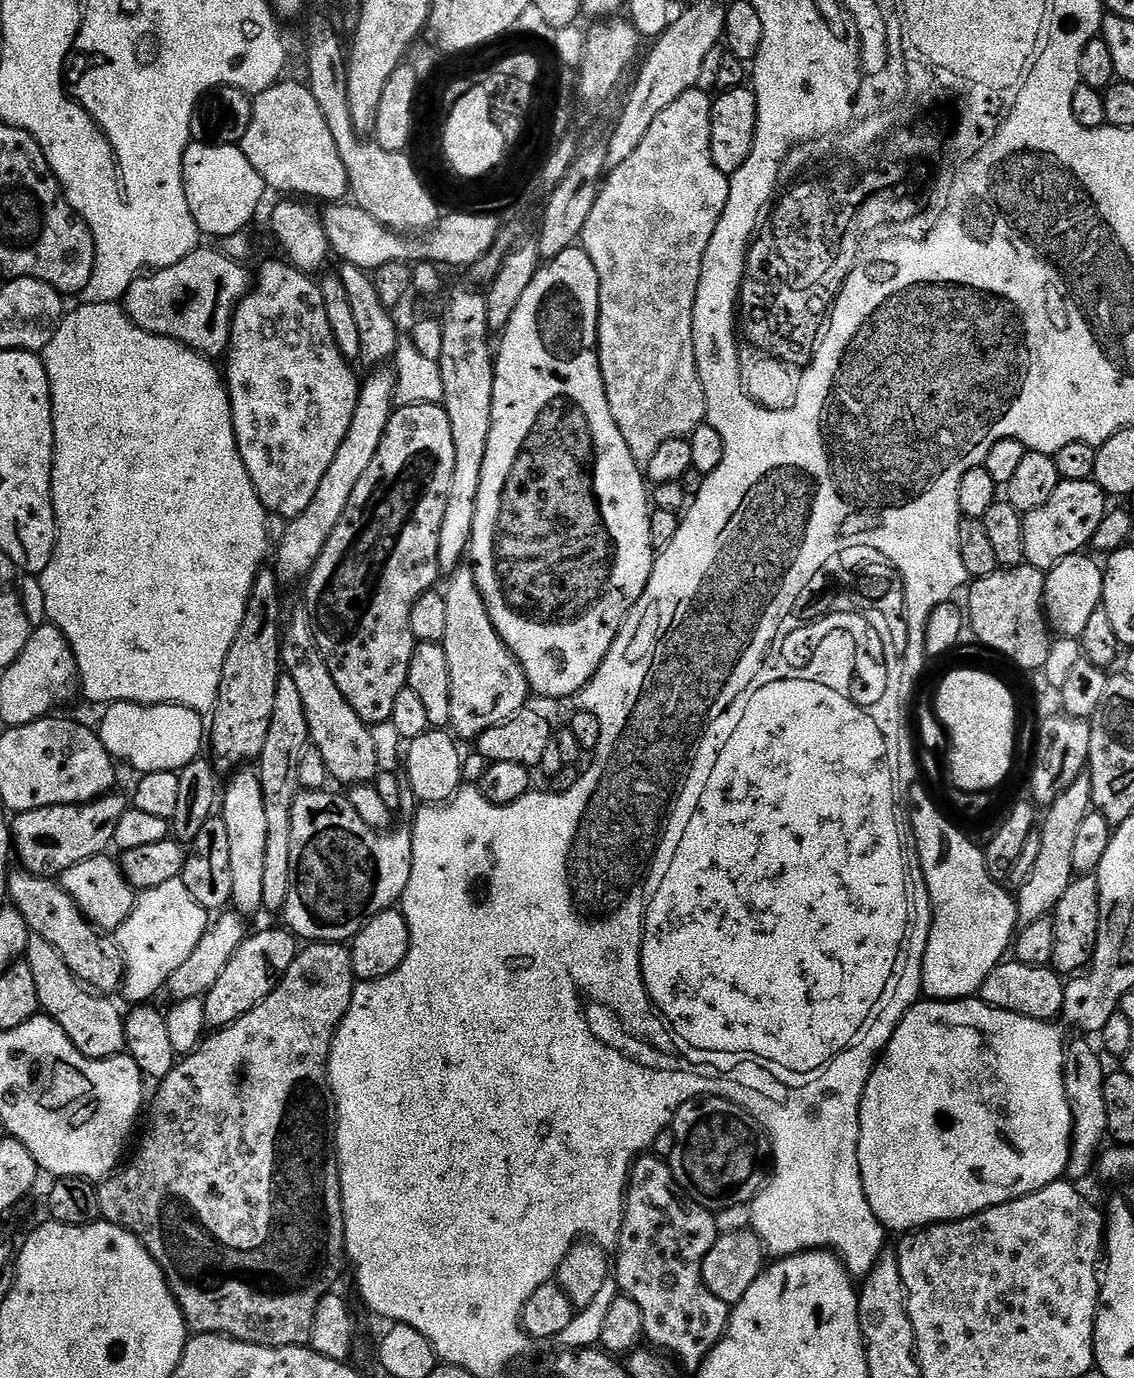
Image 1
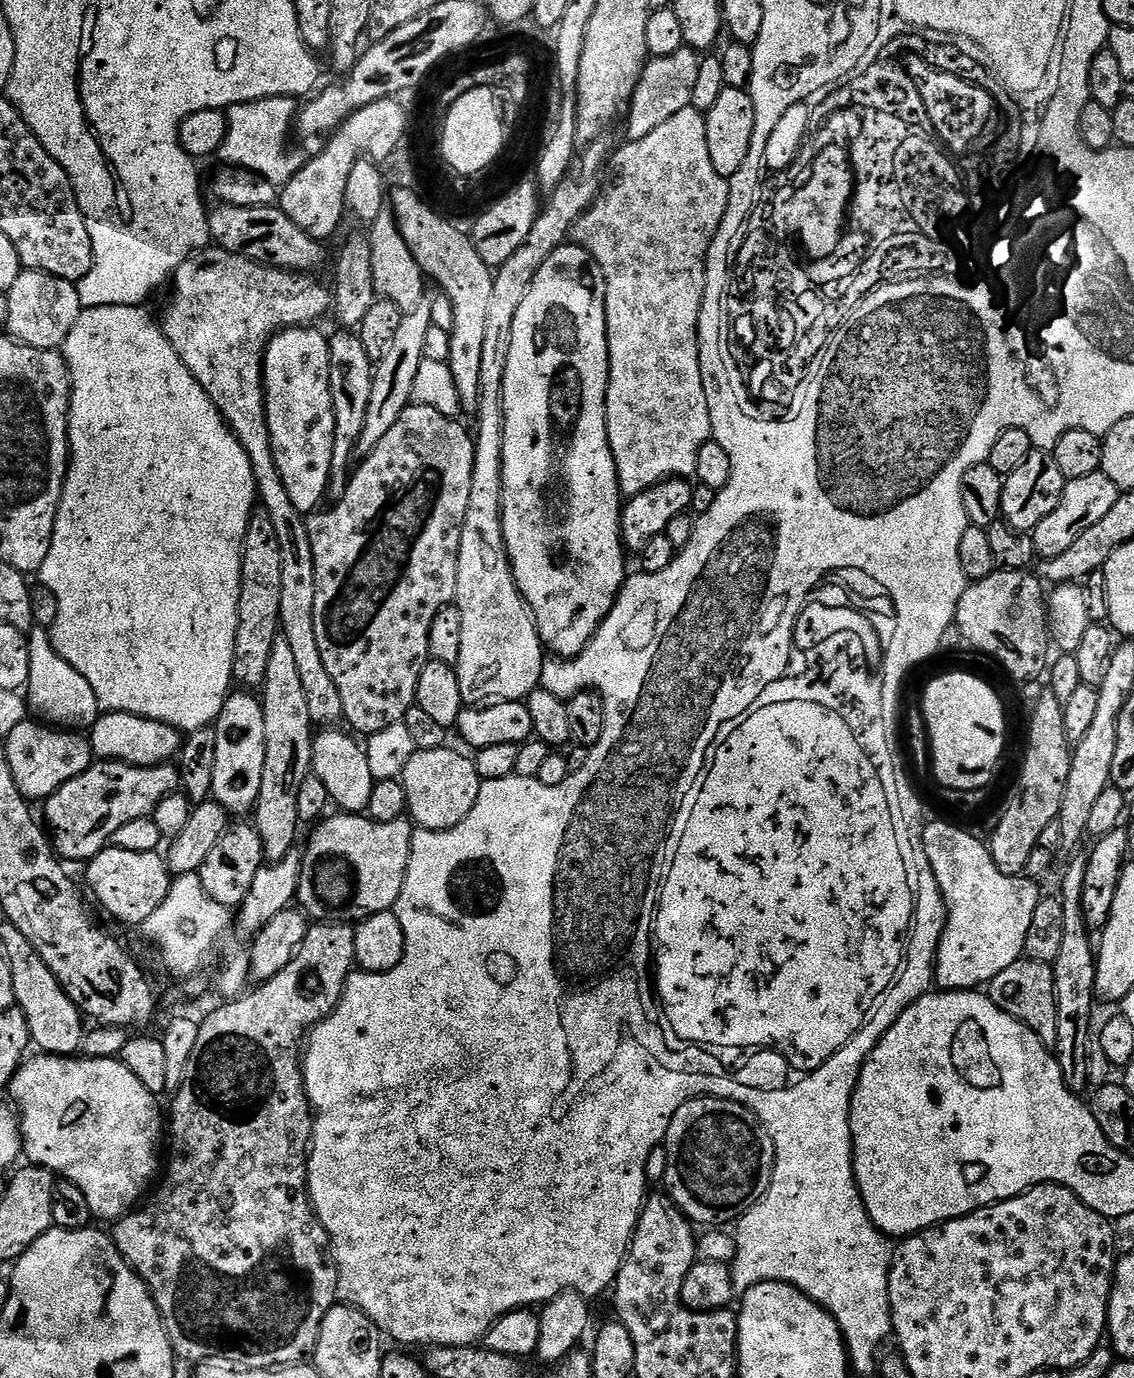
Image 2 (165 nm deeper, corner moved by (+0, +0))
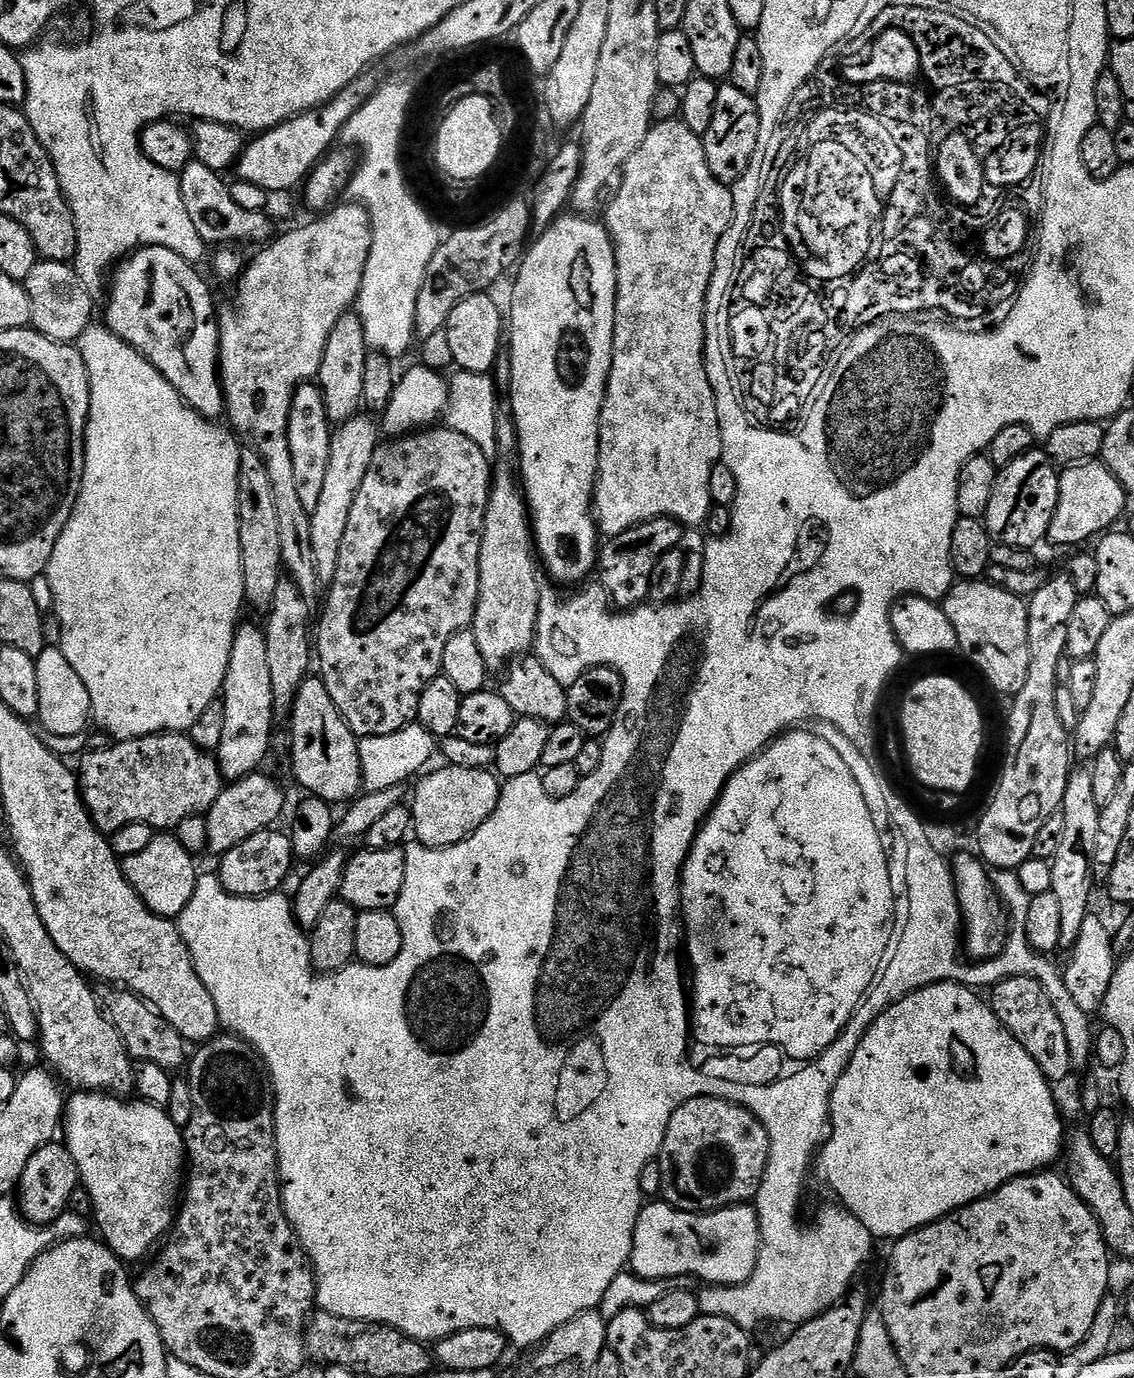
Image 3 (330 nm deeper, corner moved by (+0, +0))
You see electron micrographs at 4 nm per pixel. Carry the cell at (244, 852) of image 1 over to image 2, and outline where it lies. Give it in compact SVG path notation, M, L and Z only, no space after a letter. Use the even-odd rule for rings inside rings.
M236 690L229 695L227 702L222 706L220 719L214 727L218 738L218 747L214 749L214 786L212 787L211 799L236 818L244 816L255 809L258 802L258 794L262 790L262 770L266 770L266 718L264 706L259 699L256 700L251 691Z

